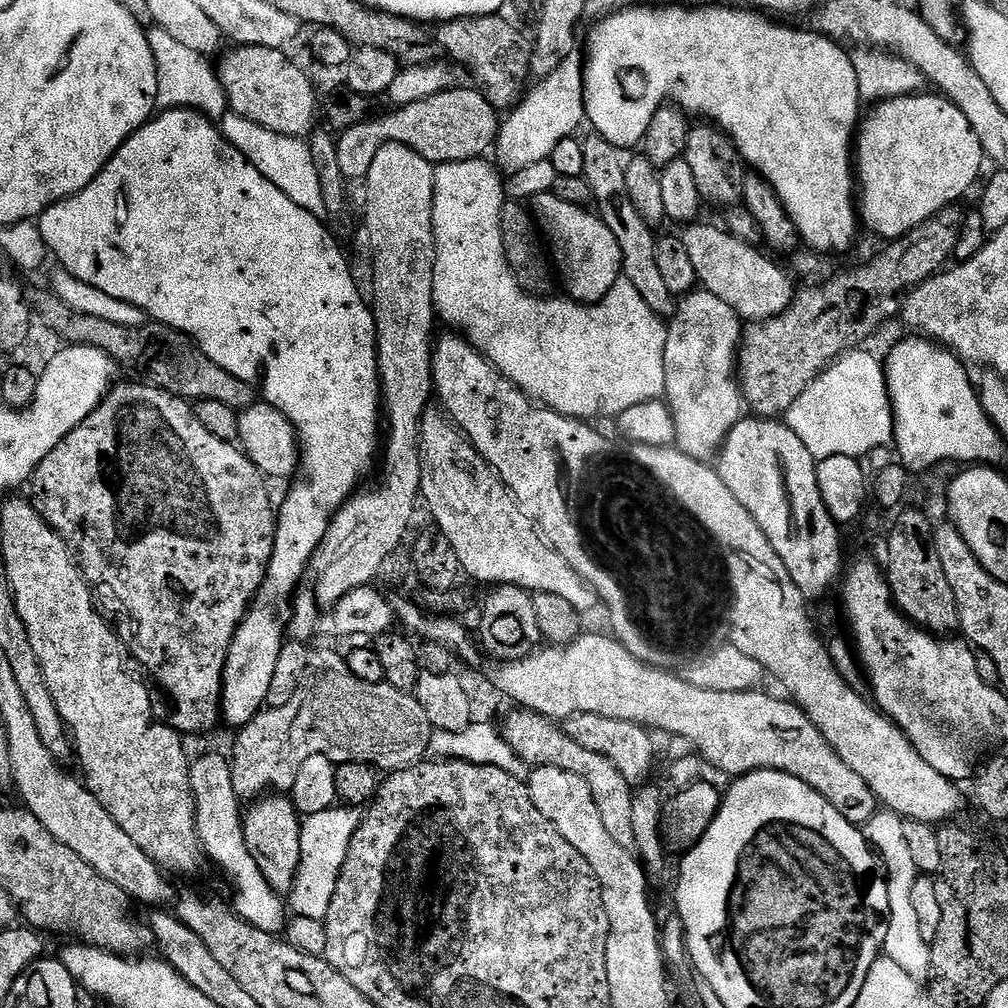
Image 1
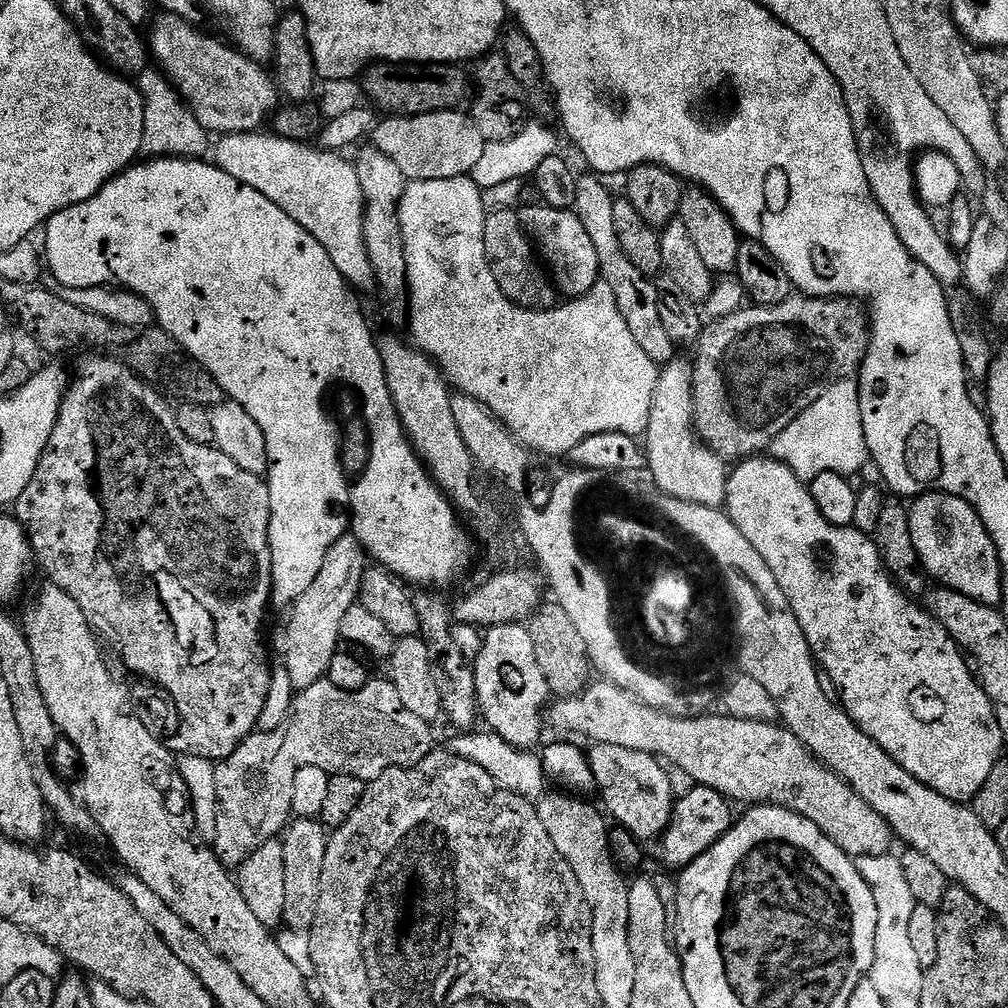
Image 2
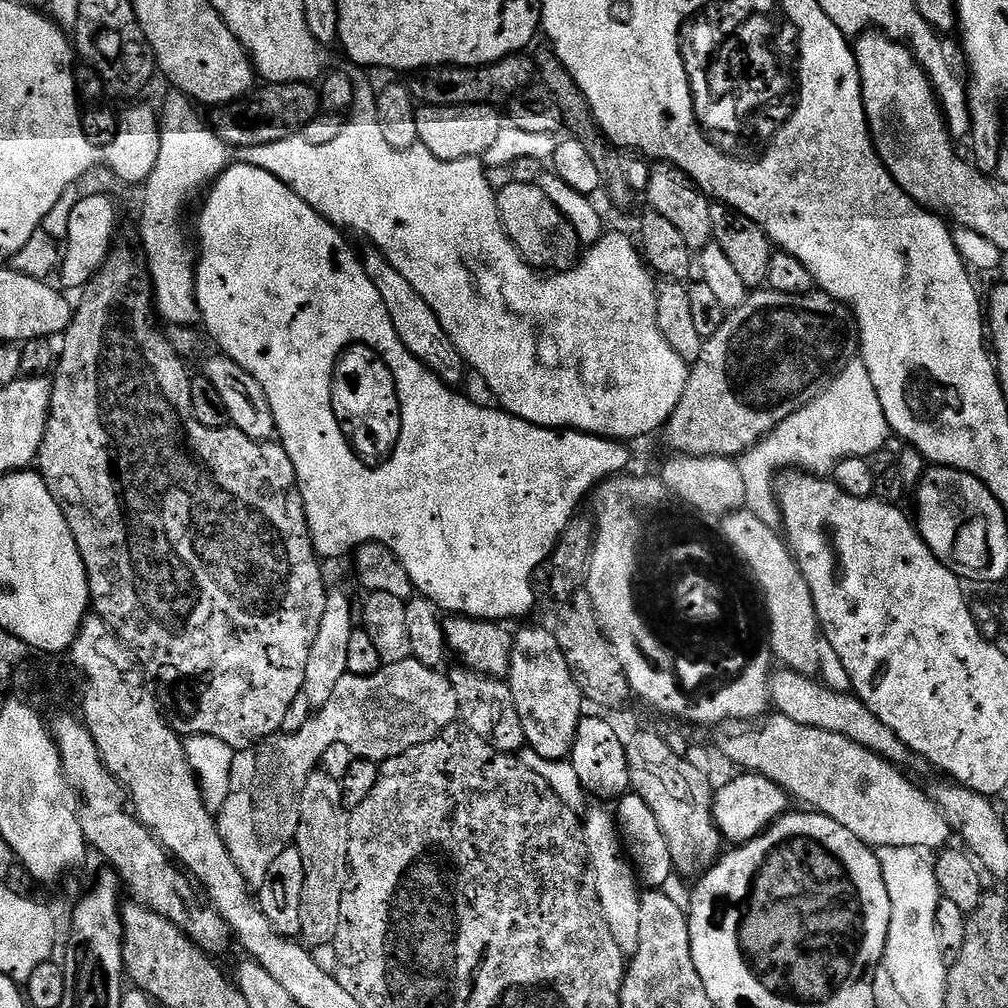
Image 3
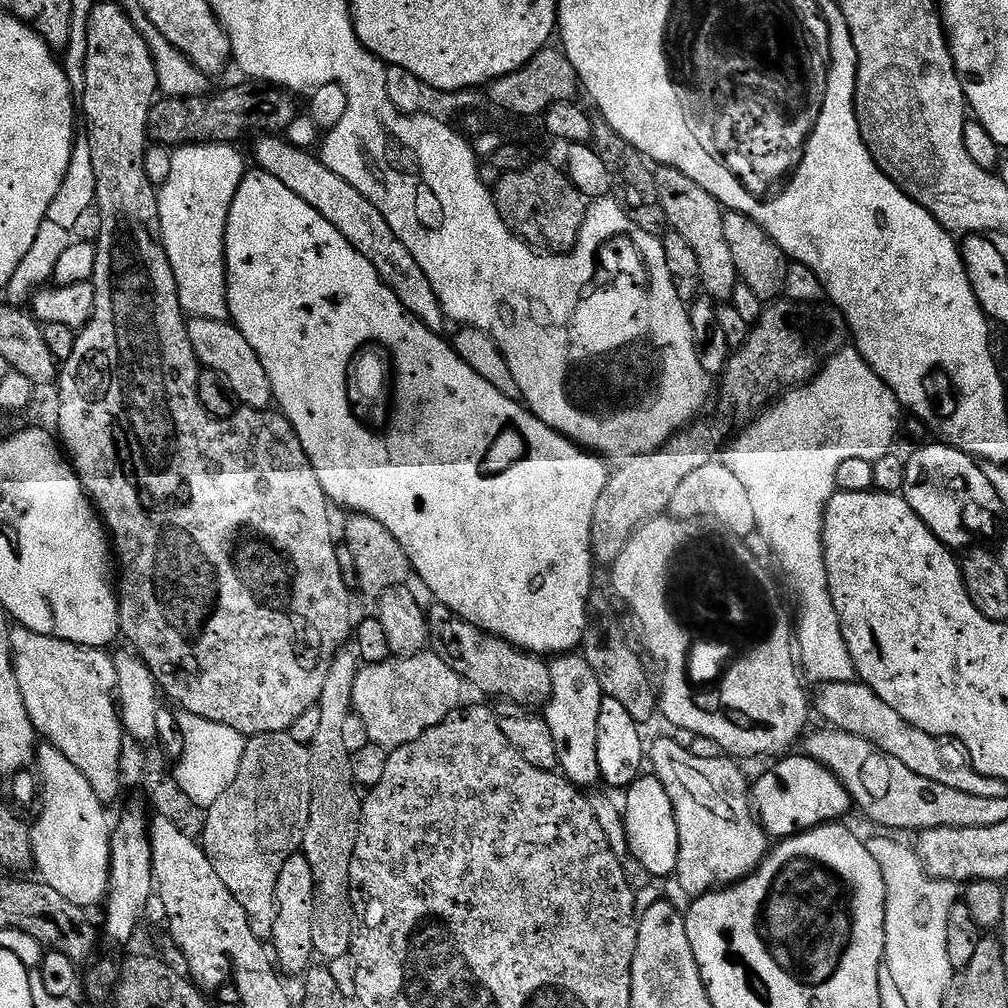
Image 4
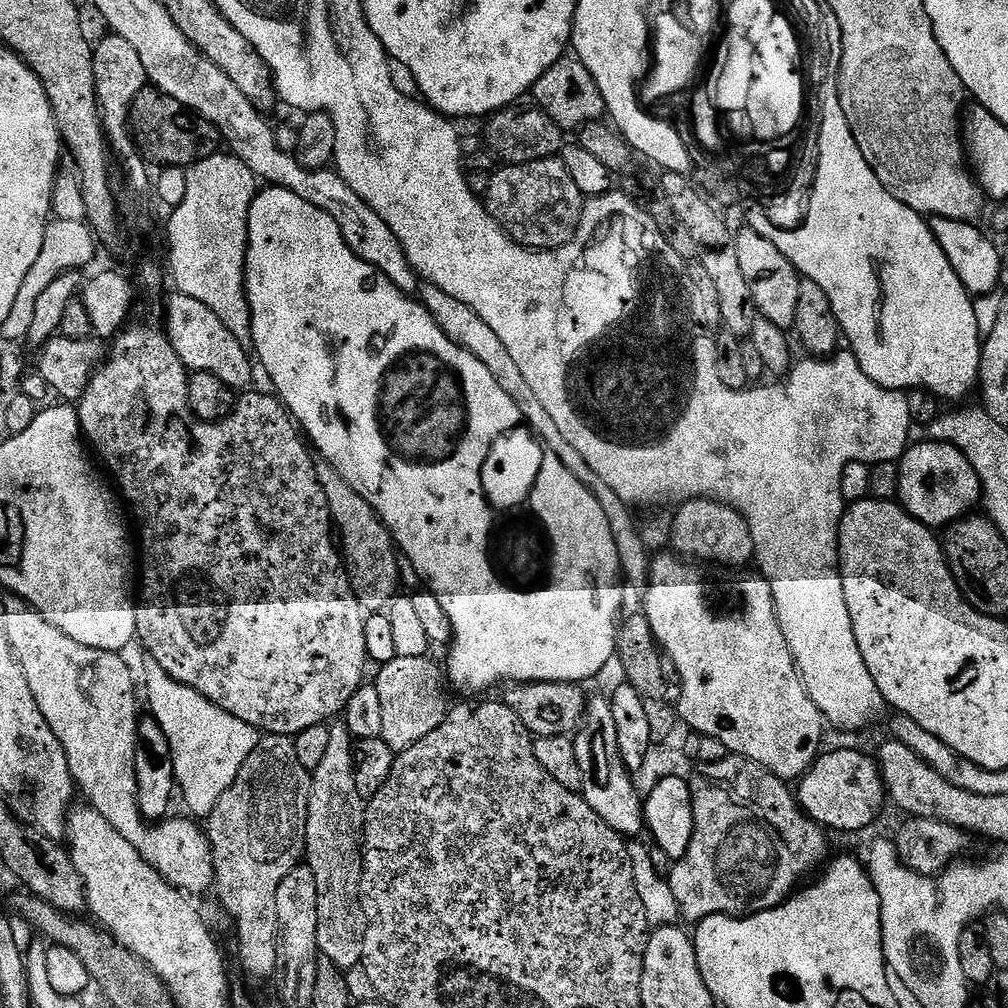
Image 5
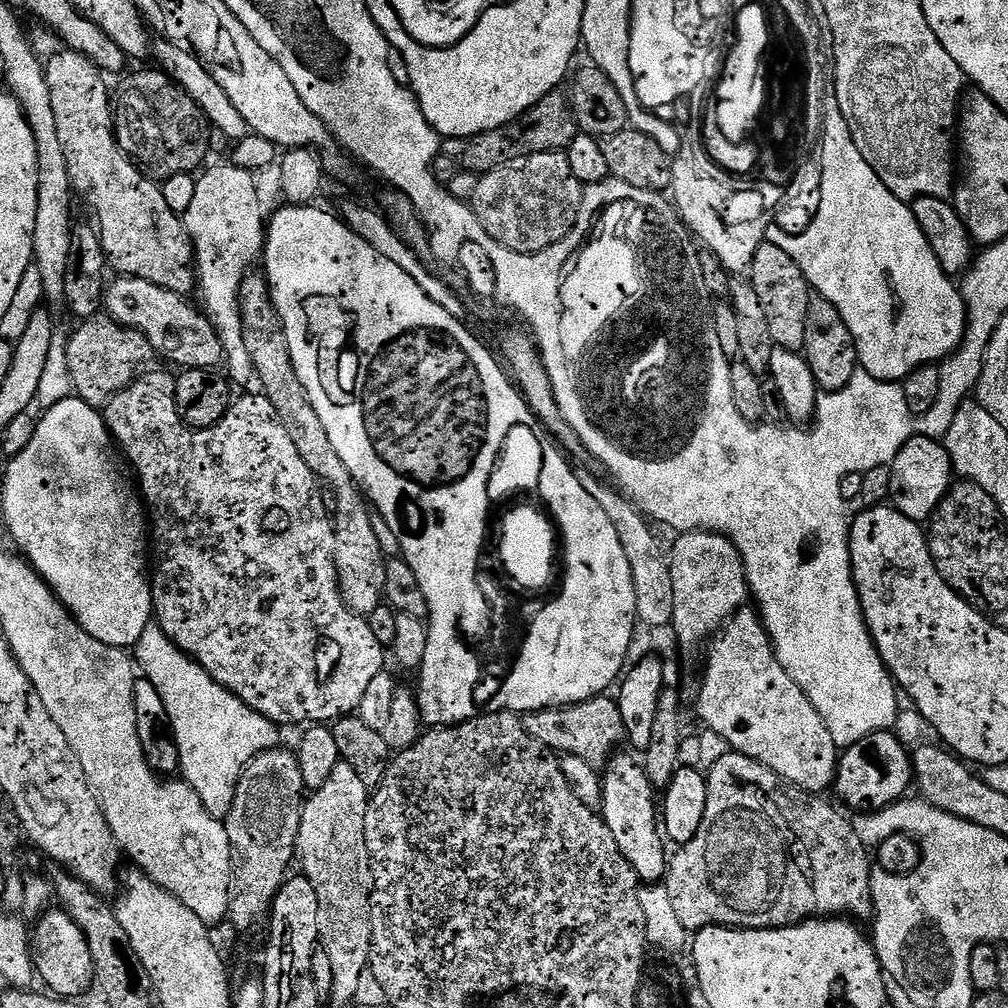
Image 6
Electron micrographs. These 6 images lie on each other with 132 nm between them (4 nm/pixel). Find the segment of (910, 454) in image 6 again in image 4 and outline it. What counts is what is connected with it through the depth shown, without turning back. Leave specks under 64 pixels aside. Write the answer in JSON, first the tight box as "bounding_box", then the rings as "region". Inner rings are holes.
{"bounding_box":[904,442,1006,550],"region":[[[943,442],[931,443],[907,457],[904,501],[947,548],[968,550],[994,539],[1006,511],[983,467],[962,450]]]}

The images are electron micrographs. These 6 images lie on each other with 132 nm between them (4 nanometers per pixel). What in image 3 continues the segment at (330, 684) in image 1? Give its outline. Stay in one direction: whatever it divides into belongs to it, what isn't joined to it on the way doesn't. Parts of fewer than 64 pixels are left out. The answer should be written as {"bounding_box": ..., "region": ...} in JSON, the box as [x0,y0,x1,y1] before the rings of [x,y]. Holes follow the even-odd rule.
{"bounding_box":[218,658,460,885],"region":[[[409,658],[397,664],[384,664],[373,676],[346,675],[338,682],[330,698],[294,734],[276,733],[259,741],[254,747],[243,749],[232,761],[230,794],[218,814],[220,837],[238,870],[249,885],[263,885],[274,858],[293,847],[299,828],[300,799],[308,778],[315,773],[321,760],[330,752],[332,744],[348,746],[355,759],[379,764],[395,761],[414,746],[430,742],[444,728],[457,723],[460,716],[458,694],[443,671],[428,668],[422,661]]]}

